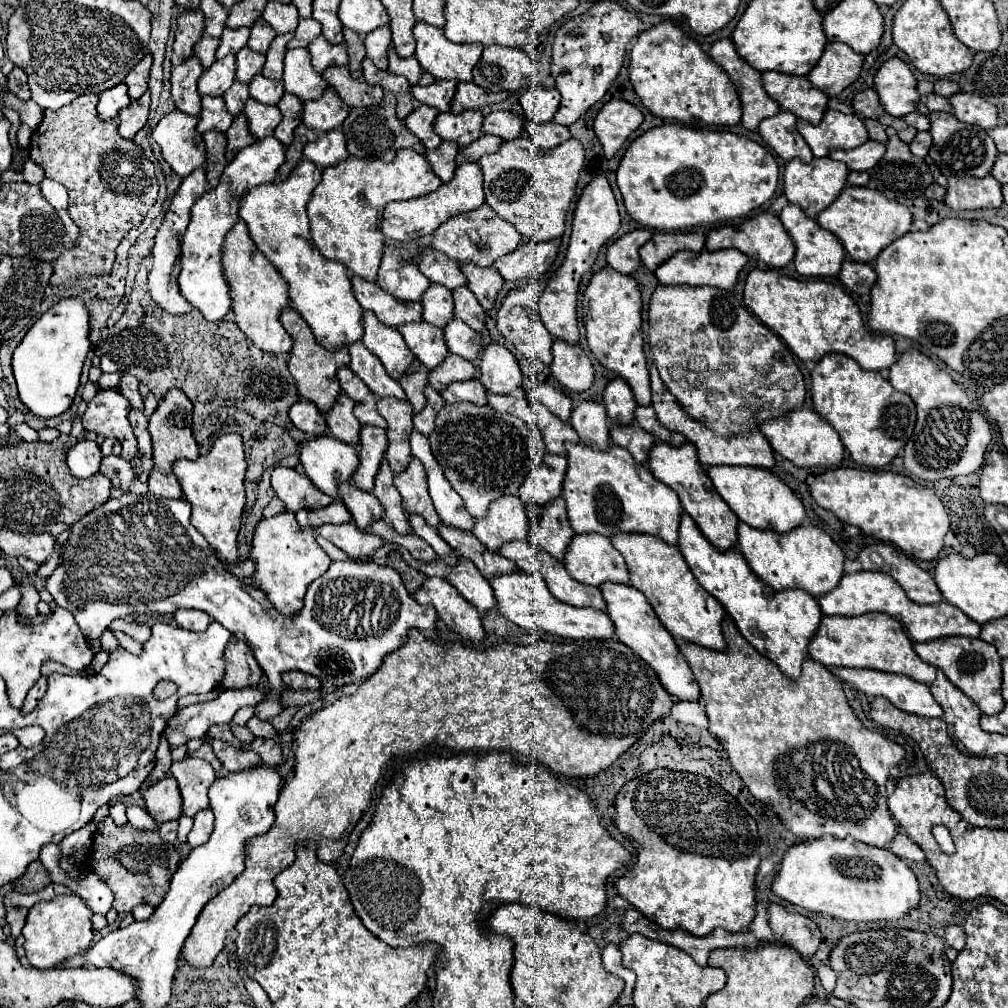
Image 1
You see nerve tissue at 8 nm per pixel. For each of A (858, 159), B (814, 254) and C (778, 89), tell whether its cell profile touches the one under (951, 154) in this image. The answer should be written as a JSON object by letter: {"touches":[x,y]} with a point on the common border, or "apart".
{"A":"apart","B":"apart","C":"apart"}

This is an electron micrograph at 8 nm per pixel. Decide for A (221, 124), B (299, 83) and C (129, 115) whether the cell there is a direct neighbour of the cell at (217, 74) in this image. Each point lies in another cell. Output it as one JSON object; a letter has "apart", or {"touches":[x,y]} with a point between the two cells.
{"A":{"touches":[212,95]},"B":"apart","C":"apart"}

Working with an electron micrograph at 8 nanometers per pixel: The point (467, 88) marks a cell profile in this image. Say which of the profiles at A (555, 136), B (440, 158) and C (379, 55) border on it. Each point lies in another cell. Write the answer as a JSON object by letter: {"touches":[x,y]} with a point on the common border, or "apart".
{"A":"apart","B":"apart","C":"apart"}

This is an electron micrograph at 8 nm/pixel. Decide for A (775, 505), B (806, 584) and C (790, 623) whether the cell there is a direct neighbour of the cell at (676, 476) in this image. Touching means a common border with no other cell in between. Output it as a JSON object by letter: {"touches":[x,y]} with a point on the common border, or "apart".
{"A":{"touches":[721,497]},"B":{"touches":[737,534]},"C":{"touches":[706,537]}}

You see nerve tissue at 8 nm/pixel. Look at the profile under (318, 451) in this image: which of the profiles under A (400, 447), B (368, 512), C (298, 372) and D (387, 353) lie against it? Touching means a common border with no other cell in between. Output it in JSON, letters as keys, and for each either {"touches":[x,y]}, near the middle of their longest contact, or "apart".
{"A":"apart","B":{"touches":[337,489]},"C":"apart","D":"apart"}

